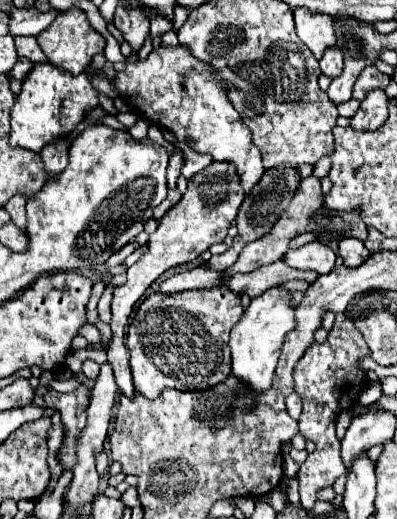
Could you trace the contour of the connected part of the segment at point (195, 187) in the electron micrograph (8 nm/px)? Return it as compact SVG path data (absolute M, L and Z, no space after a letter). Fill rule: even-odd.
M198 172L188 180L188 190L186 194L180 198L180 202L176 206L172 206L164 218L158 222L158 230L148 238L148 252L134 264L128 268L128 280L122 286L114 288L114 298L112 298L112 332L114 332L114 340L108 348L108 362L114 368L114 376L116 376L116 384L120 388L120 392L134 400L136 390L132 384L132 372L130 372L130 354L128 348L124 344L124 330L128 324L128 318L132 314L134 304L140 300L140 296L146 292L146 288L168 268L178 266L178 264L186 264L192 262L200 256L200 252L204 252L210 244L214 242L222 242L226 238L226 230L228 224L236 218L236 212L242 204L244 198L244 188L238 180L238 174L230 174L228 182L222 184L222 190L216 190L214 182L206 182L206 172Z

